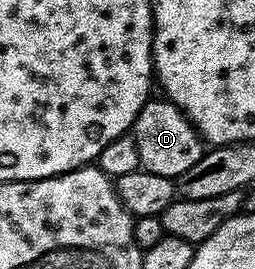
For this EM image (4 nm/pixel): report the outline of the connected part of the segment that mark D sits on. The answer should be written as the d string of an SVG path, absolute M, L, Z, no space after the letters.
M150 98L142 106L138 118L132 123L130 135L136 144L140 168L150 174L178 178L194 166L204 156L205 141L200 139L195 128L184 117L180 108L174 106L166 98Z

